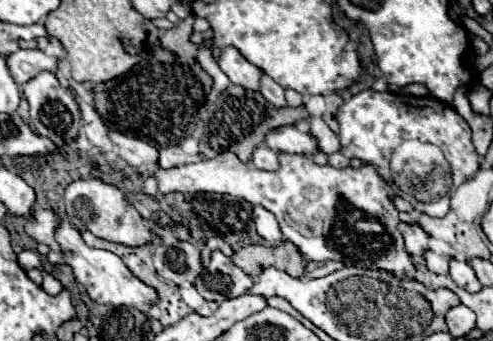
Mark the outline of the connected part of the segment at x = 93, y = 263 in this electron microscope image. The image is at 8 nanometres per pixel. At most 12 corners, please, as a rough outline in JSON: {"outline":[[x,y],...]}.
{"outline":[[73,225],[55,237],[65,263],[93,301],[155,301],[115,253],[89,249]]}

